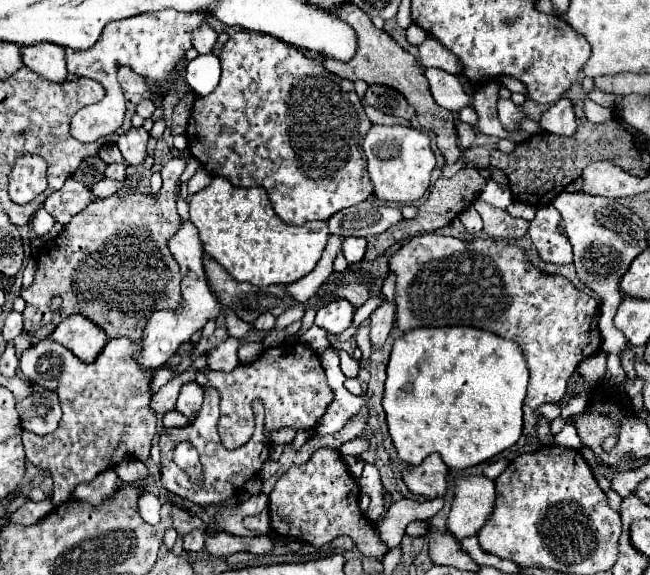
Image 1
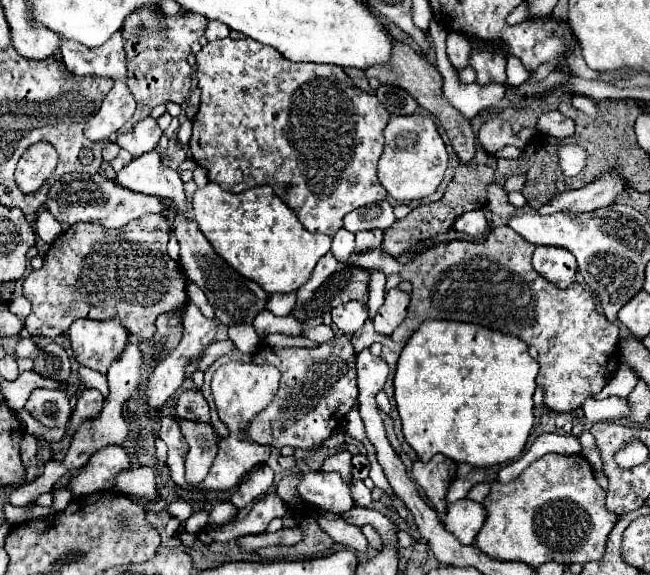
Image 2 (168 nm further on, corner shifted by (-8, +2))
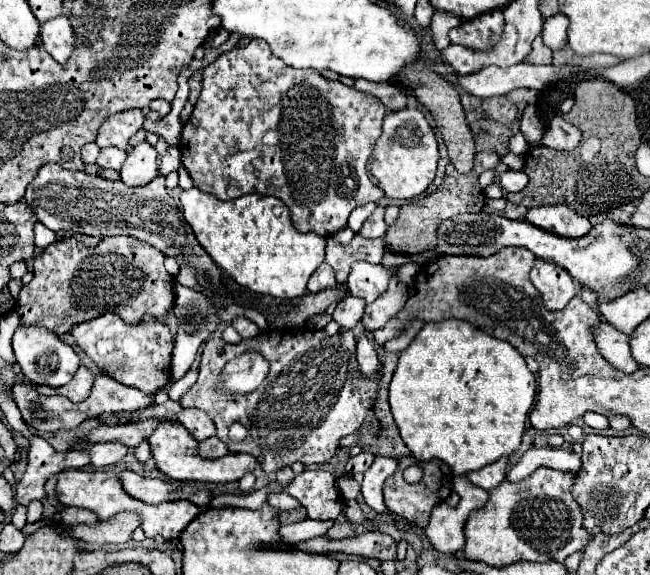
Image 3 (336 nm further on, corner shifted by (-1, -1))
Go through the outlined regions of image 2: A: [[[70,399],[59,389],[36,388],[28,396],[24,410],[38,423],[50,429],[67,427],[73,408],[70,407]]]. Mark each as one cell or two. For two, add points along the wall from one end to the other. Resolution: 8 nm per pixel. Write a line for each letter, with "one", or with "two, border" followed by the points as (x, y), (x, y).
A: one

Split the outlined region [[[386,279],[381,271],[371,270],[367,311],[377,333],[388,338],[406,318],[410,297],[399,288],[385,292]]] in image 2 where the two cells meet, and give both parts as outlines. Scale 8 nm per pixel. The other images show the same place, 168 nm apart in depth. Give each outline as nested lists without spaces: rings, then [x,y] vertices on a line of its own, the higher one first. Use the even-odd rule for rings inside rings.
[[[371,270],[369,283],[369,299],[367,302],[367,311],[370,320],[378,314],[385,300],[385,283],[387,276],[381,271]]]
[[[392,288],[385,292],[384,303],[373,319],[377,333],[388,338],[406,318],[409,304],[409,293],[405,293],[399,288]]]

